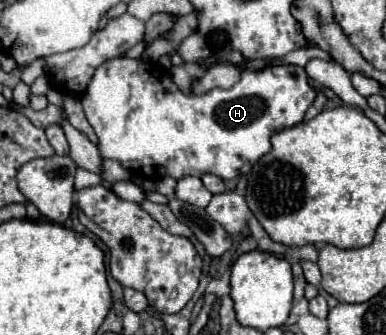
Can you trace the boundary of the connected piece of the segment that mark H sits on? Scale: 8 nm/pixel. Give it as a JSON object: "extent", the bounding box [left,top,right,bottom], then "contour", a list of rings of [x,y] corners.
{"extent":[81,58,315,180],"contour":[[[113,58],[95,70],[95,80],[89,82],[81,104],[89,124],[97,134],[97,148],[103,158],[117,160],[133,174],[151,178],[153,174],[171,176],[175,180],[185,176],[215,174],[223,180],[247,174],[251,166],[271,150],[269,138],[277,130],[299,124],[307,108],[315,100],[315,90],[307,82],[305,68],[299,66],[269,66],[259,72],[243,70],[233,88],[213,88],[205,94],[183,94],[169,72],[151,62],[133,58]]]}

